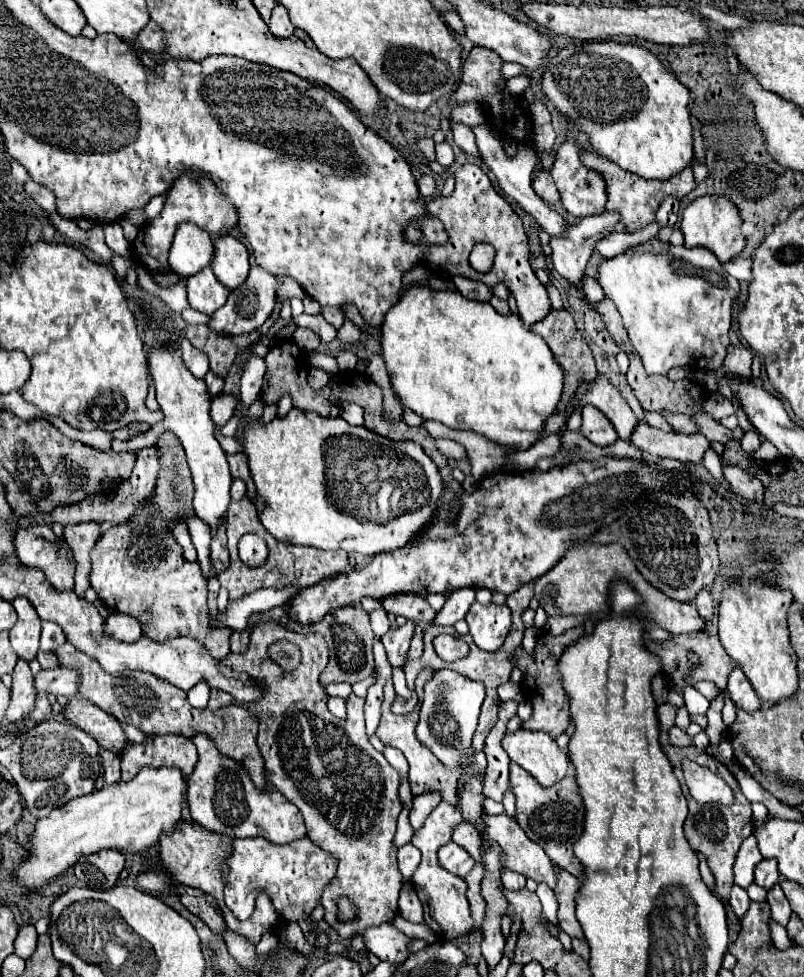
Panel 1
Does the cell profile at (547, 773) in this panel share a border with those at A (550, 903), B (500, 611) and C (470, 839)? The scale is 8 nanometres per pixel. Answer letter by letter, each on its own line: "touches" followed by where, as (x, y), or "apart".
A: apart
B: apart
C: apart

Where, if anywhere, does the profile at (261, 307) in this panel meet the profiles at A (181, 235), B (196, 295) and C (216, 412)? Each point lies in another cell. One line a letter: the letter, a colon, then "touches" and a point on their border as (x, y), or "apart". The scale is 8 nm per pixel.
A: apart
B: touches (224, 304)
C: apart

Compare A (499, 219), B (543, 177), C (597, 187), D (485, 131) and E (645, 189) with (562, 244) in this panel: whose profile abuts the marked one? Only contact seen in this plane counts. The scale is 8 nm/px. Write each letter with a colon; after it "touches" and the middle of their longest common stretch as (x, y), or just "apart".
A: apart
B: apart
C: touches (594, 214)
D: touches (561, 233)
E: touches (615, 212)

